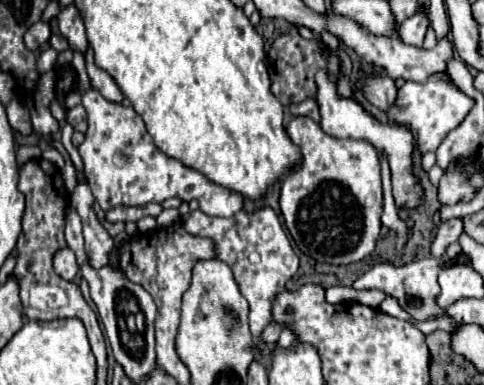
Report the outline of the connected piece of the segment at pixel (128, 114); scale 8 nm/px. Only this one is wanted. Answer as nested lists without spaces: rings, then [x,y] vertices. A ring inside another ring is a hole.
[[[96,89],[82,95],[82,105],[88,113],[86,141],[78,147],[84,163],[88,185],[102,211],[112,207],[144,207],[178,197],[184,201],[196,199],[206,215],[232,217],[242,209],[244,199],[220,185],[212,185],[202,173],[184,167],[180,161],[162,153],[148,135],[142,117],[132,107],[122,107],[104,99]]]

